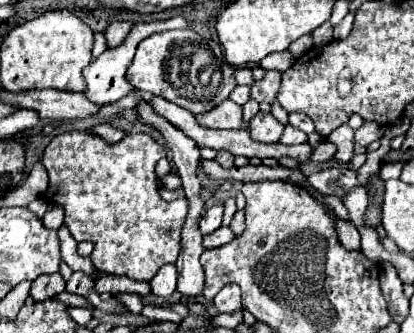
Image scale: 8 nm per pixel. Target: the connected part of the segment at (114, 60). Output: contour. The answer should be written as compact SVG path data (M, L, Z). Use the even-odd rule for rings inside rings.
M175 16L175 18L169 18L169 20L165 20L165 22L135 24L135 26L131 28L131 34L127 34L127 38L123 40L123 46L109 48L109 50L105 50L101 56L93 58L91 64L83 70L83 76L85 76L85 80L87 80L87 90L85 90L87 98L89 98L91 102L95 102L95 104L109 104L109 102L121 100L121 98L127 96L131 90L135 90L135 88L127 82L125 72L127 72L127 66L131 64L131 58L133 58L133 54L135 54L137 44L139 44L143 38L147 38L147 36L151 36L151 34L155 34L155 32L163 32L163 30L171 30L171 28L189 28L189 24L187 24L187 20L185 20L183 16Z

